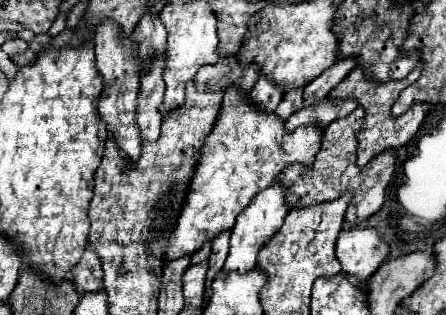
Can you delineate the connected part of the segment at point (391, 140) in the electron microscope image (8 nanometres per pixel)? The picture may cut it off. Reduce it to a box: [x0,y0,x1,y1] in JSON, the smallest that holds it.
[329,64,427,166]

